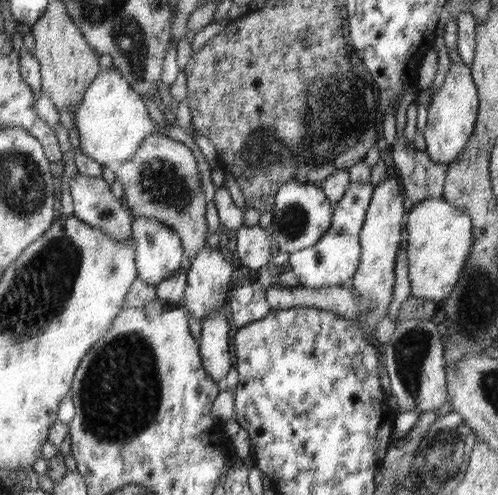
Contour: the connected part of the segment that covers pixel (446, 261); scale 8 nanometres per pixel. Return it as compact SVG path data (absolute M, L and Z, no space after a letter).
M444 198L411 205L406 216L405 247L409 263L412 295L425 300L445 300L453 292L472 252L473 221Z

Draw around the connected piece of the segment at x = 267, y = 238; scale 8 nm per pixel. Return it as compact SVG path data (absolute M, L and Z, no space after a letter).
M258 224L240 226L236 230L236 252L240 262L249 269L263 268L273 260L273 236Z

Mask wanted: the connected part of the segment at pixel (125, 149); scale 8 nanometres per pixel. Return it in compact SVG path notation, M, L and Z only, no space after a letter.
M115 66L102 69L93 81L93 84L85 93L84 99L75 114L76 130L79 134L80 146L86 156L99 164L102 169L109 170L115 173L118 168L125 162L135 159L137 151L140 150L144 140L150 134L159 132L149 112L147 106L143 102L142 94L133 88L133 85L128 81L128 78Z

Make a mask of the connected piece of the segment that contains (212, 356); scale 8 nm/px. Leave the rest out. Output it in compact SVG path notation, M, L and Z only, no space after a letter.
M218 310L210 314L202 322L200 353L203 357L205 371L215 381L227 378L233 368L233 354L231 354L231 324L229 318Z

